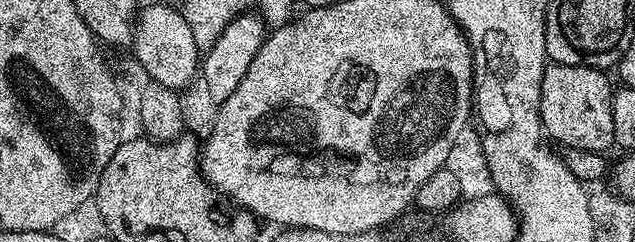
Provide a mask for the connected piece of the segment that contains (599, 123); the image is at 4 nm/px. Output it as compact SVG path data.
M547 65L542 77L540 108L538 111L542 117L542 129L545 137L551 143L559 142L559 147L567 150L597 150L599 152L609 151L609 146L613 147L615 145L614 129L612 128L614 90L606 77L607 75L603 71L593 70L591 66Z

